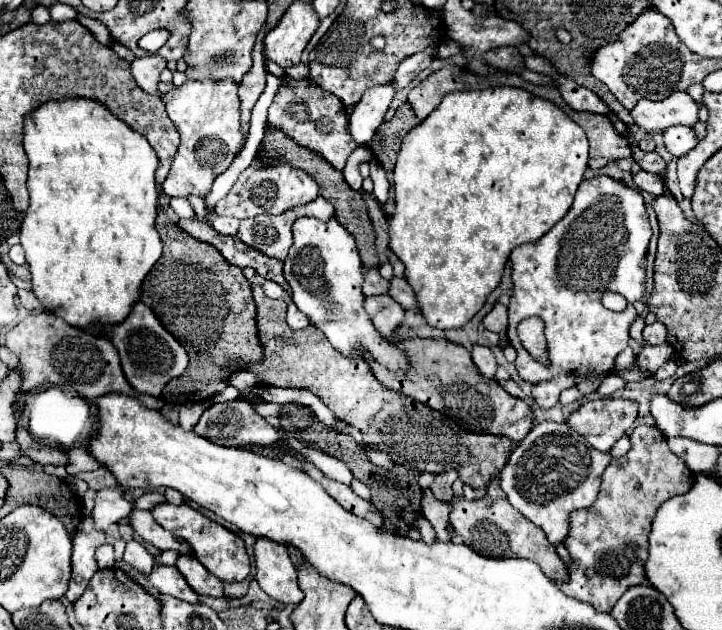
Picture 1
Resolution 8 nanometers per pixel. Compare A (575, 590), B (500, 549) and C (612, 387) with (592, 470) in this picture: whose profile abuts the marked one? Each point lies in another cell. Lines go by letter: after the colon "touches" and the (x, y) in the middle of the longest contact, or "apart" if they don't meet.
A: touches (591, 504)
B: touches (522, 513)
C: apart

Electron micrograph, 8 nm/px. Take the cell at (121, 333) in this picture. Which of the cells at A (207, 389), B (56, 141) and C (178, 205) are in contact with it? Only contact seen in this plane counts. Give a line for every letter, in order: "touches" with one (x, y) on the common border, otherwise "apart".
A: touches (173, 337)
B: touches (123, 320)
C: apart

